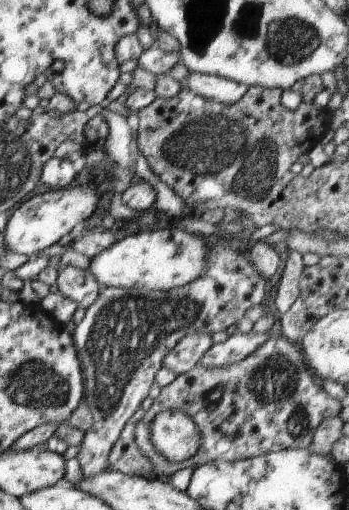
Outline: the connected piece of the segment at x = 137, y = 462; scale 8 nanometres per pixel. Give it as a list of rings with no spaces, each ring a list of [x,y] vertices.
[[[138,408],[120,430],[107,457],[110,469],[128,475],[151,476],[152,463],[140,453],[134,441],[134,427],[144,413],[144,409]]]

